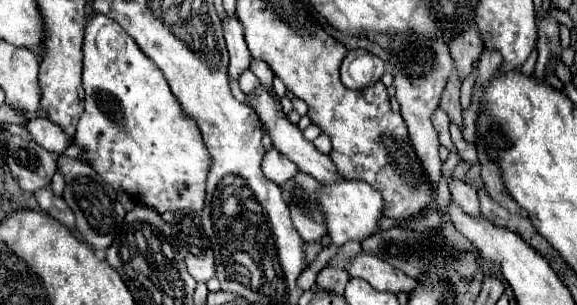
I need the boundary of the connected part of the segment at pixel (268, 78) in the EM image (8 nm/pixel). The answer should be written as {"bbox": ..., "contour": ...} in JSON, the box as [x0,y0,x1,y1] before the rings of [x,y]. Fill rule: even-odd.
{"bbox":[249,58,283,112],"contour":[[[252,58],[249,68],[258,77],[261,84],[264,84],[264,86],[272,90],[272,93],[276,98],[276,102],[278,102],[278,106],[280,106],[280,112],[283,112],[282,106],[280,105],[280,100],[273,89],[274,74],[272,73],[268,65],[262,60]]]}

